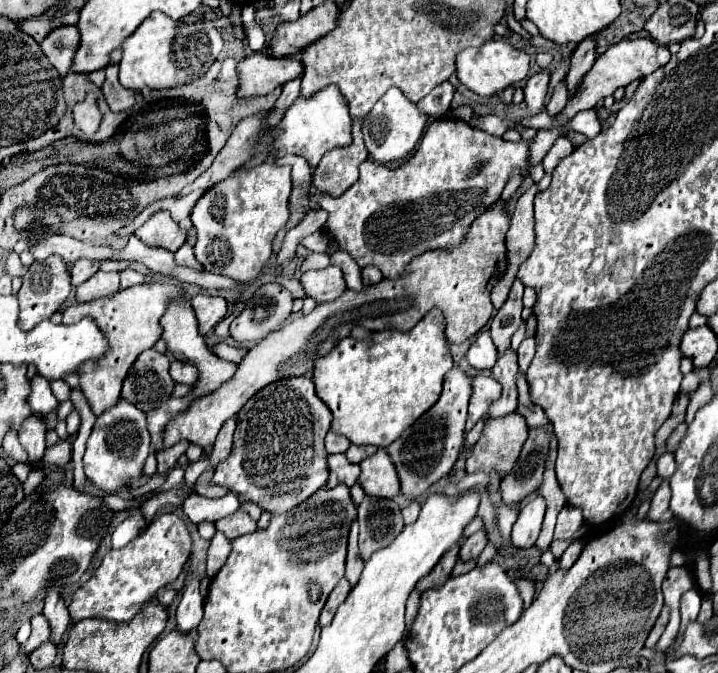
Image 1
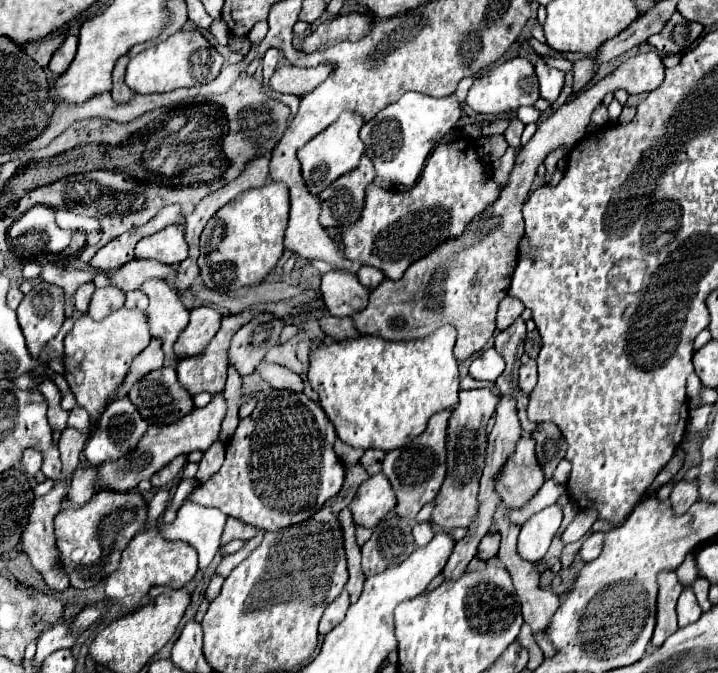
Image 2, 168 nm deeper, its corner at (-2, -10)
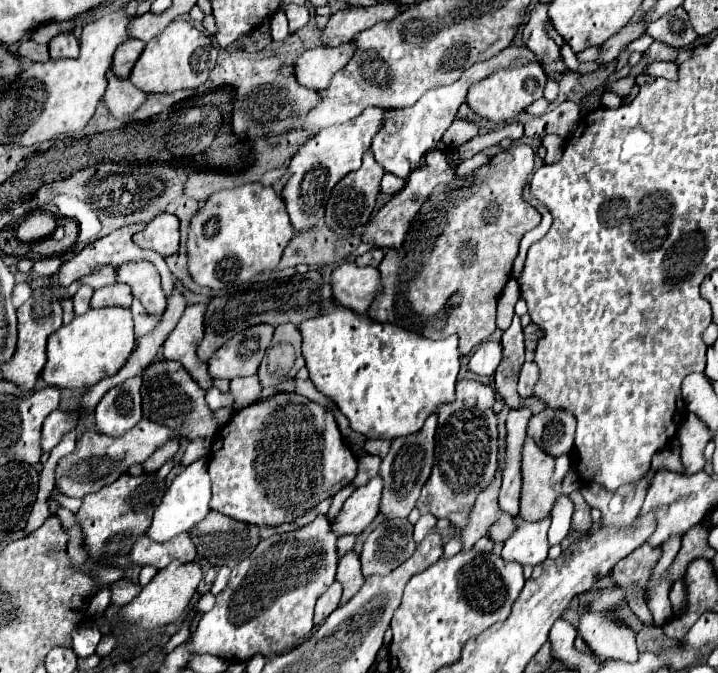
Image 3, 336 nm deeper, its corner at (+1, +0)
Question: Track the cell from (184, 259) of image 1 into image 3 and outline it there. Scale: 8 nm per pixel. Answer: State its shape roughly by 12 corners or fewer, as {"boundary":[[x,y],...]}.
{"boundary":[[104,268],[80,278],[80,284],[102,288],[116,282],[116,268]]}

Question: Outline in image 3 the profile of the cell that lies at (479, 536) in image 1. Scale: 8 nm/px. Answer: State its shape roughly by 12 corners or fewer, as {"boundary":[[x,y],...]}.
{"boundary":[[502,512],[490,526],[494,542],[506,542],[516,530],[516,516]]}

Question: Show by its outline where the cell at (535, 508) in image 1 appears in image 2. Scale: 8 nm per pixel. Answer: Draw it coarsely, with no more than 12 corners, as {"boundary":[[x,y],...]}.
{"boundary":[[557,504],[533,514],[521,526],[519,556],[545,556],[563,512]]}

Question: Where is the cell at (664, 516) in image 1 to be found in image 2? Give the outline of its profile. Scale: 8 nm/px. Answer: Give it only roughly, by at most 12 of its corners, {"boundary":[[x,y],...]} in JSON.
{"boundary":[[677,482],[669,496],[675,516],[695,502],[695,482]]}

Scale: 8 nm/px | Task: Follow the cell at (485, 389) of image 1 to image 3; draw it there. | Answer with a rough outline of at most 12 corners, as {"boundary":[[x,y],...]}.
{"boundary":[[456,384],[438,412],[420,514],[458,530],[498,468],[494,390]]}

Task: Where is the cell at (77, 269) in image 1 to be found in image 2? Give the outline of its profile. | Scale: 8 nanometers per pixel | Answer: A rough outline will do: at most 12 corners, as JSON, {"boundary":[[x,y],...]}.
{"boundary":[[93,282],[79,286],[75,294],[75,308],[87,312],[89,300],[95,292]]}

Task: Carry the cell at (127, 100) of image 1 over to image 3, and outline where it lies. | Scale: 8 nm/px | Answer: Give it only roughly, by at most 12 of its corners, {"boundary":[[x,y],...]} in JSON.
{"boundary":[[146,42],[120,44],[112,62],[114,74],[128,78]]}

